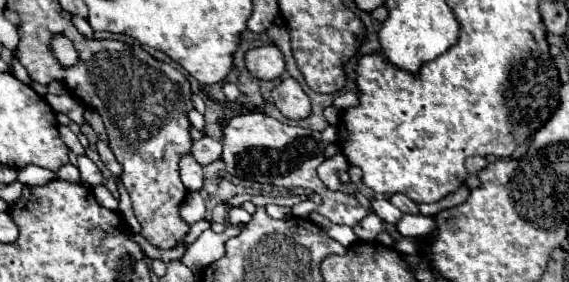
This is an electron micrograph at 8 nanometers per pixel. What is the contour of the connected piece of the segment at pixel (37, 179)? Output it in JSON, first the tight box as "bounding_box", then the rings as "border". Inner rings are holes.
{"bounding_box":[18,166,56,186],"border":[[[26,166],[26,168],[18,170],[18,180],[28,186],[44,186],[44,184],[48,184],[48,180],[54,180],[54,178],[56,178],[54,172],[40,168],[40,166]]]}

